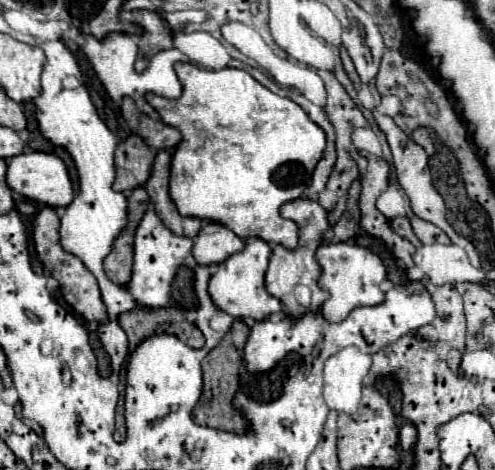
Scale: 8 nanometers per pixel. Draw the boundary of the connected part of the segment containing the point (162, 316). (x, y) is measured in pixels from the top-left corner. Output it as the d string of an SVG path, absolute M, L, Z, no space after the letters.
M178 305L158 309L138 307L120 315L118 321L128 335L130 351L134 351L146 337L152 337L156 333L172 333L194 349L200 349L204 345L202 331L194 323L186 321L186 317L182 315L182 307Z

